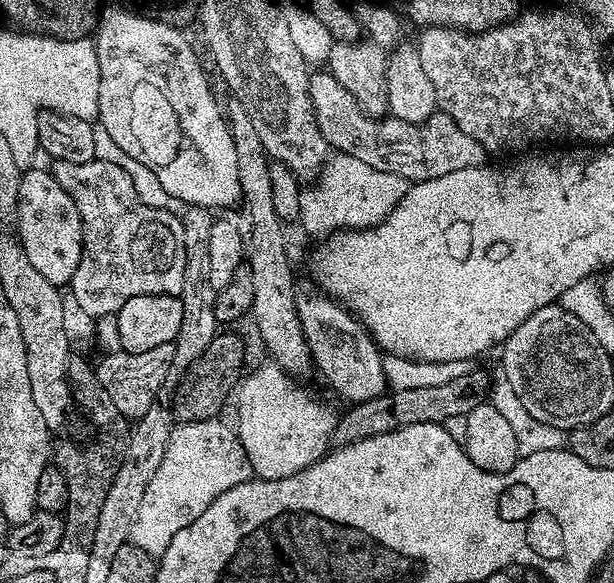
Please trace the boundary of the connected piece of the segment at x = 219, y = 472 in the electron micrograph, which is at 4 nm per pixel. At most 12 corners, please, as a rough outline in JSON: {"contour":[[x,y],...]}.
{"contour":[[220,418],[177,423],[129,542],[160,557],[254,478]]}

